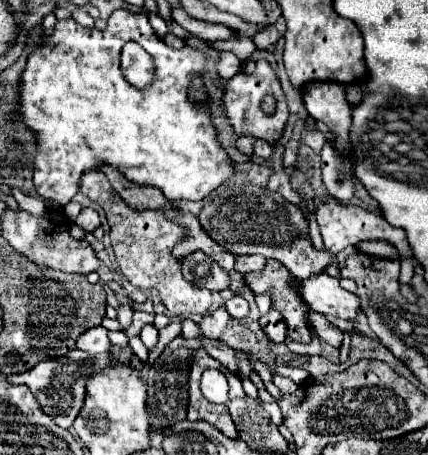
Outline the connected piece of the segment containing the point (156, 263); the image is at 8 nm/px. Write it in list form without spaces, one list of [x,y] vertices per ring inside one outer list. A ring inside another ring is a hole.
[[[100,169],[86,171],[80,181],[80,191],[98,203],[106,211],[110,225],[110,239],[116,253],[116,263],[124,277],[138,289],[156,289],[164,307],[174,317],[198,317],[208,315],[212,305],[212,293],[208,289],[198,289],[180,273],[182,261],[172,253],[172,249],[186,237],[184,225],[174,225],[168,217],[160,217],[156,209],[136,211],[118,195],[112,195],[112,185]]]

